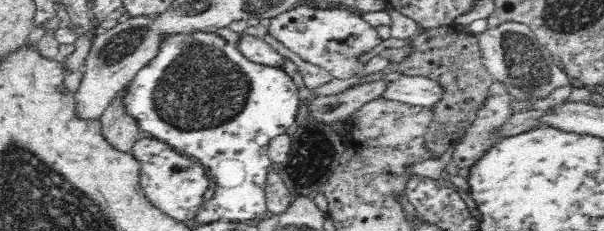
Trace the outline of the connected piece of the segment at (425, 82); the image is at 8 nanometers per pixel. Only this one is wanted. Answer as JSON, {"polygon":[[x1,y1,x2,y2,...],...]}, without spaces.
{"polygon":[[402,75,399,79,388,82,388,90,383,96,411,105,432,107,444,98,444,85,426,76]]}

